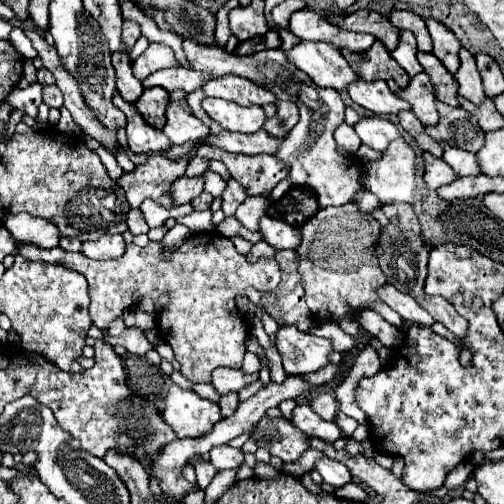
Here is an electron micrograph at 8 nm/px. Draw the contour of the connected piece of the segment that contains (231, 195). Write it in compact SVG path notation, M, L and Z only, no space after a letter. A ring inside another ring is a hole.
M229 178L229 180L227 180L227 186L225 186L223 194L221 194L221 210L225 212L225 216L233 216L235 210L237 210L237 206L239 206L245 198L247 198L247 194L245 194L243 186L241 186L239 182L235 182L235 180Z

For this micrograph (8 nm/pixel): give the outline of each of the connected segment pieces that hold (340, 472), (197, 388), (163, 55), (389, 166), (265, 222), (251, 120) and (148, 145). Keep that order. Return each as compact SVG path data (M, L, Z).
M323 456L323 458L319 458L317 462L315 462L315 470L323 476L323 480L327 482L327 484L331 484L331 486L335 486L335 488L339 488L339 486L345 486L347 482L351 482L351 472L349 472L349 468L345 466L345 464L341 464L341 462L337 462L337 460L331 460L331 458L327 458L327 456Z
M193 384L193 388L191 388L193 392L197 392L199 396L205 396L205 398L209 398L209 400L215 400L215 402L219 402L221 395L215 392L215 388L211 386L211 384Z
M149 44L149 48L133 62L133 76L145 80L149 74L161 68L175 68L179 66L173 50L165 44Z
M403 138L393 140L379 160L365 164L363 186L373 192L381 204L413 202L417 154Z
M263 216L259 220L259 232L263 234L263 240L277 250L283 250L283 248L295 250L301 242L299 228L289 226L287 222L281 222L281 220L275 220L269 216Z
M205 98L203 110L215 120L221 128L229 132L255 134L261 130L265 122L265 112L261 106L239 106L235 102L227 102L221 98Z
M117 92L113 94L113 104L127 116L127 140L129 140L129 148L133 152L163 152L171 146L171 142L167 140L167 136L161 130L151 128L143 116L139 116L135 104L125 102Z

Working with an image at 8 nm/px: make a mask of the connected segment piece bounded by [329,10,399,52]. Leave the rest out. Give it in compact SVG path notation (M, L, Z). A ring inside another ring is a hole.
M357 10L347 16L329 16L329 20L345 30L373 34L377 40L385 44L389 52L393 52L399 42L399 30L385 16L373 10Z

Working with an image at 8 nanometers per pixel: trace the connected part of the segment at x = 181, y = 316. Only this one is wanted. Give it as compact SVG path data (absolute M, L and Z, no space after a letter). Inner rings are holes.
M191 234L173 252L169 262L163 258L159 242L149 242L145 248L129 244L123 256L107 262L91 260L81 252L67 252L59 246L45 250L35 244L17 244L19 254L27 260L61 264L87 278L91 296L89 314L93 324L101 330L105 330L113 318L121 316L123 310L135 306L143 296L157 300L161 294L169 294L171 304L159 314L159 330L163 340L167 340L175 350L175 356L181 364L181 374L191 382L211 382L211 372L219 366L241 368L243 356L247 352L247 324L235 306L235 298L241 296L247 286L267 292L277 288L275 284L281 280L275 258L249 262L247 256L235 250L229 238L217 234Z

